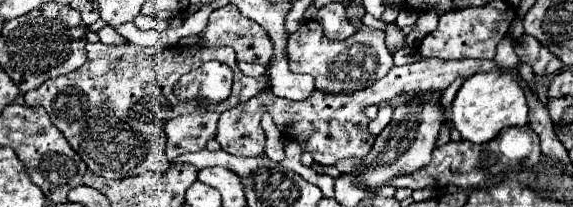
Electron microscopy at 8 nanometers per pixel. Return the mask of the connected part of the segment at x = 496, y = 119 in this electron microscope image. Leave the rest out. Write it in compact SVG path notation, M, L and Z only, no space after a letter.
M505 37L497 45L493 61L495 61L497 69L471 75L463 83L463 87L459 89L455 101L451 103L453 125L463 135L463 139L471 141L471 143L489 143L505 127L527 125L529 105L527 105L527 99L525 99L525 91L519 85L519 79L515 77L515 71L519 67L519 58L515 55L509 37Z

